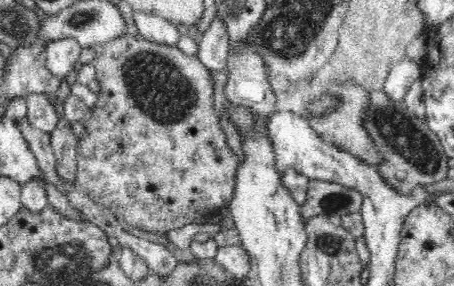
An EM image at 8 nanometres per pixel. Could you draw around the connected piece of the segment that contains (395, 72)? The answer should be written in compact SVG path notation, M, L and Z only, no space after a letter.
M405 56L392 66L384 84L384 92L391 100L403 102L407 90L422 77L420 65Z

